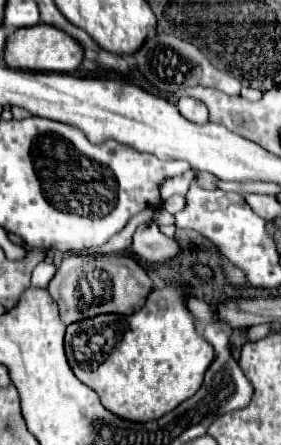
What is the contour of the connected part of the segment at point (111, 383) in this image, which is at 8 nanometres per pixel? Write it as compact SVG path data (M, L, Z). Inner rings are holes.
M168 285L164 291L152 291L146 305L130 317L98 315L66 329L66 357L74 375L92 387L116 417L136 423L154 421L200 389L214 349L196 331L184 297Z

